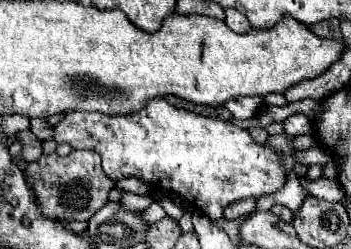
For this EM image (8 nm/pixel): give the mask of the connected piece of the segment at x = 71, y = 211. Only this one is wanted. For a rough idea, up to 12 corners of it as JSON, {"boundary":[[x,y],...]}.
{"boundary":[[92,150],[26,168],[44,216],[90,220],[116,186]]}

